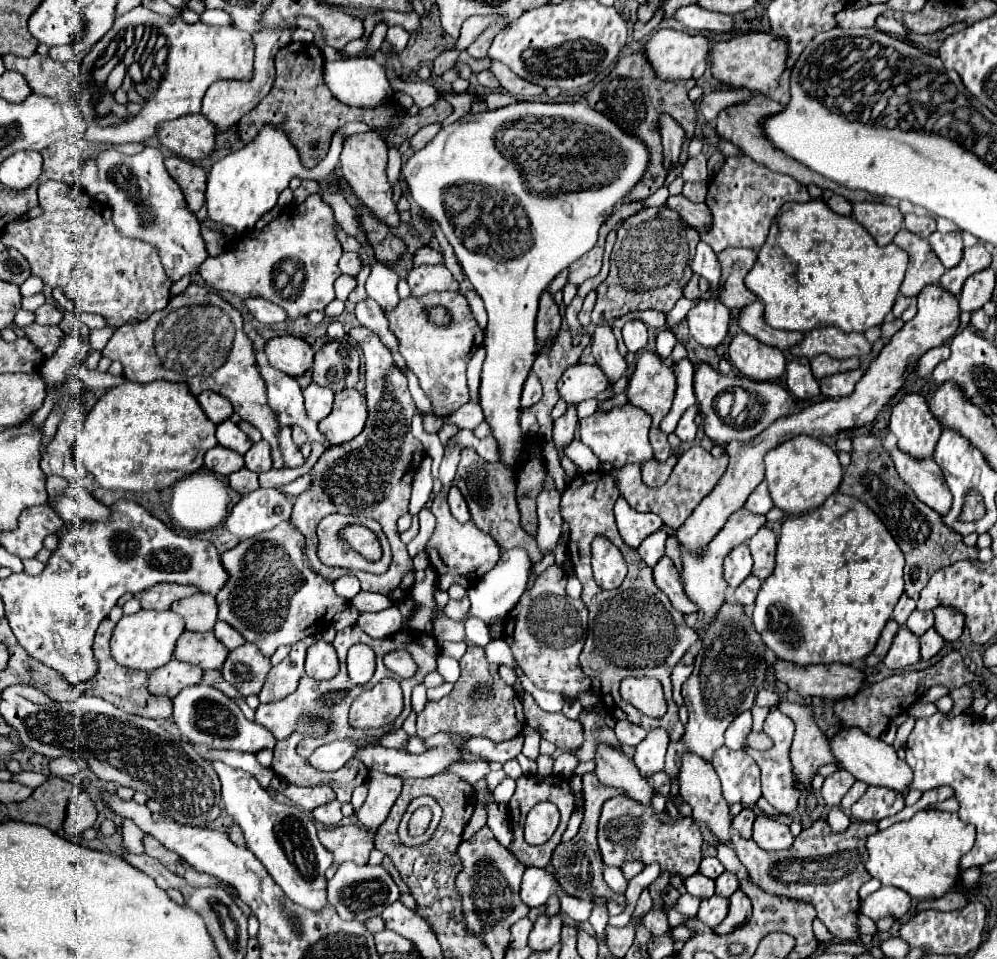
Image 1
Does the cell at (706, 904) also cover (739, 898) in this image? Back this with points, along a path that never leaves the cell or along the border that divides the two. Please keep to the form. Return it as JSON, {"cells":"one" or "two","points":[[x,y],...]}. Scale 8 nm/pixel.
{"cells":"two","points":[[713,930],[715,927],[717,927],[717,925],[720,925],[725,920],[730,903],[729,898]]}

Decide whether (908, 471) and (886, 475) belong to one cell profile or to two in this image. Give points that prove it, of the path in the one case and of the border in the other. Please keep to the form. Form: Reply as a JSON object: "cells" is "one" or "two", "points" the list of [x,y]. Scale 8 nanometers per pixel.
{"cells":"two","points":[[890,453],[899,477],[913,490],[919,501],[922,501],[942,516]]}

